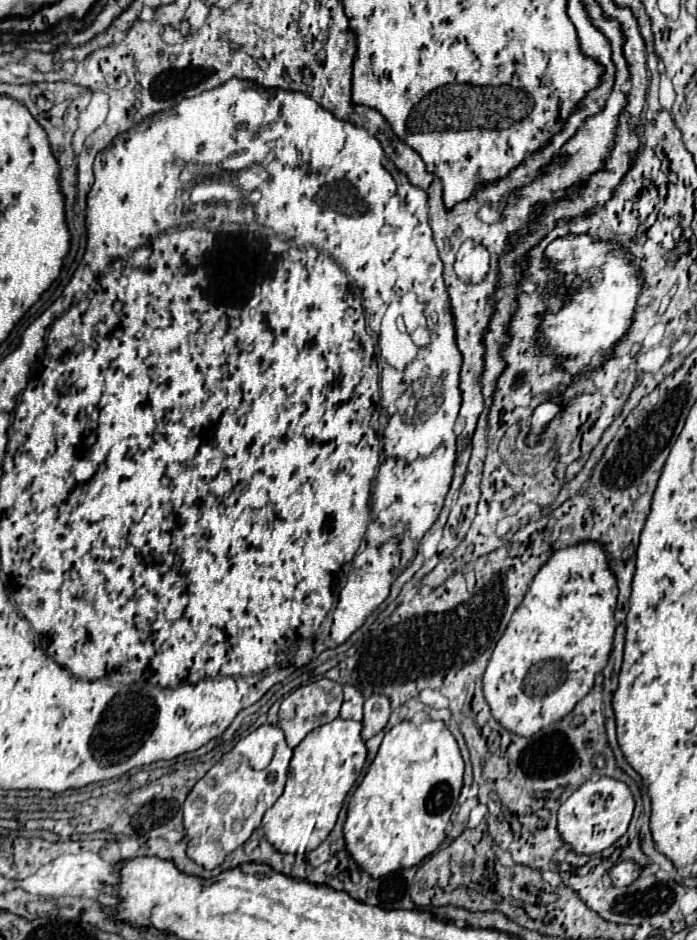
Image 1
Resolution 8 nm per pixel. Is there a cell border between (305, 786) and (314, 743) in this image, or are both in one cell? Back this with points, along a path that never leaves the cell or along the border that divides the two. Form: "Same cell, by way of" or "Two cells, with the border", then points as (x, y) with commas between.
Same cell, by way of (310, 786)

